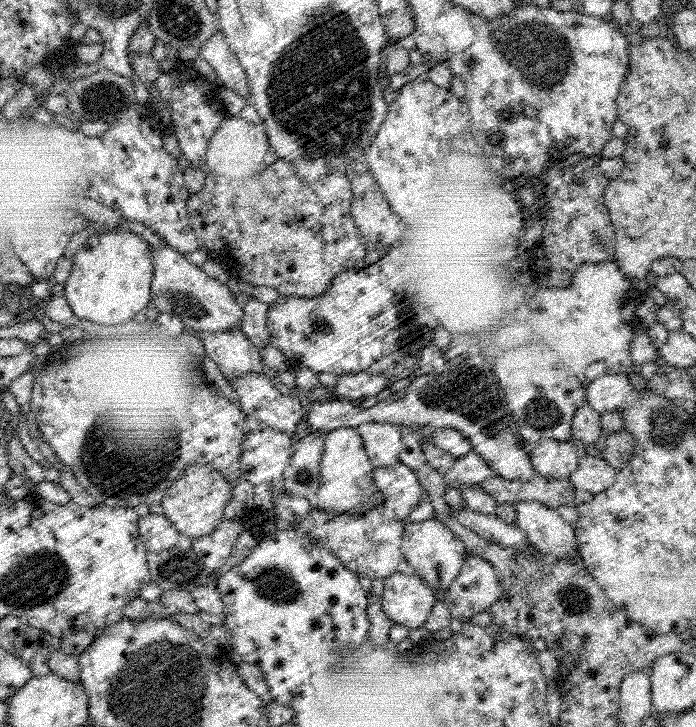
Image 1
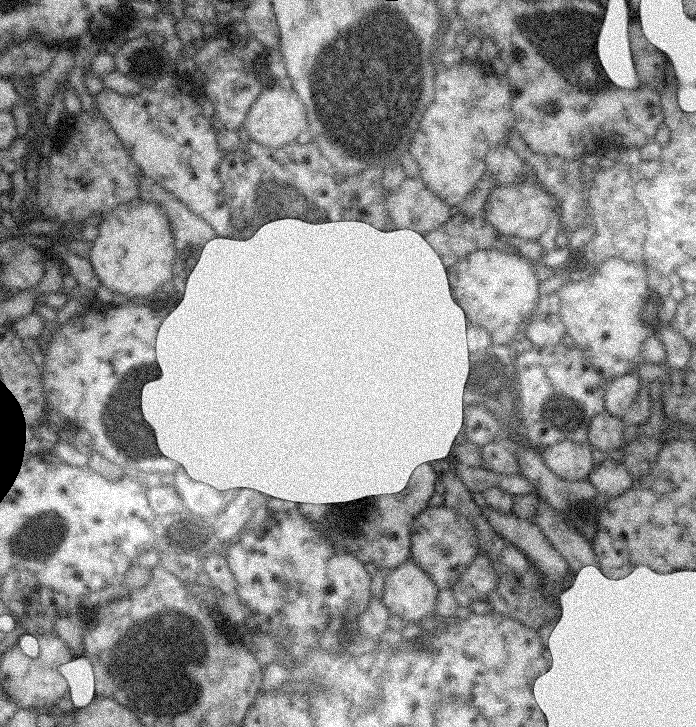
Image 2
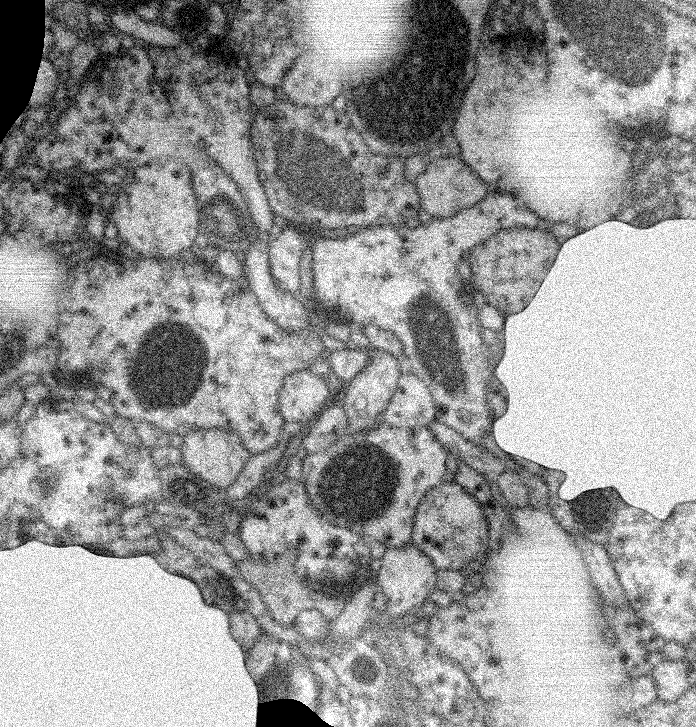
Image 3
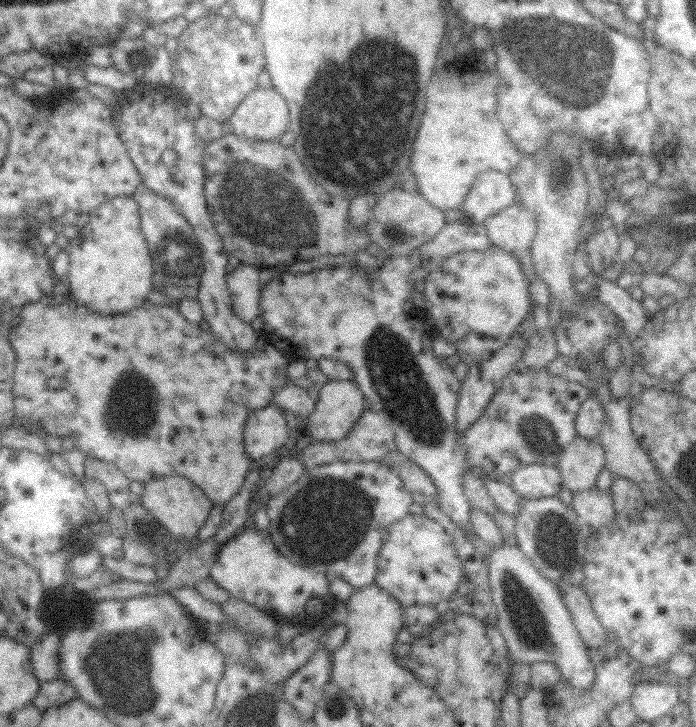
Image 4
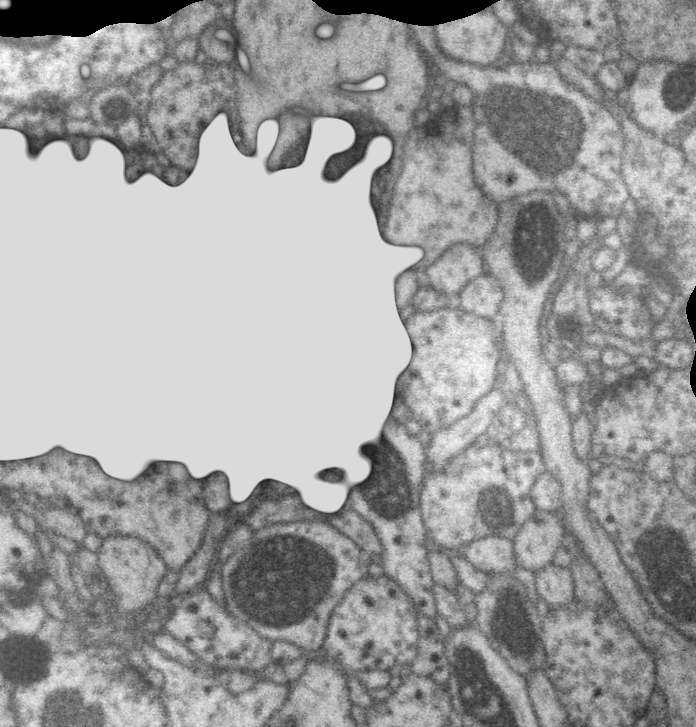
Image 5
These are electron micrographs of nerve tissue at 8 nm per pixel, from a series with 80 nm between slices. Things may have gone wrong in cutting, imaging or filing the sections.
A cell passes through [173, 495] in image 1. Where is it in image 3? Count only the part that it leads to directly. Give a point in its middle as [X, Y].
[218, 456]

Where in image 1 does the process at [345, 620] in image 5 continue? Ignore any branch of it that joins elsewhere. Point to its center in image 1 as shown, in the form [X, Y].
[435, 554]

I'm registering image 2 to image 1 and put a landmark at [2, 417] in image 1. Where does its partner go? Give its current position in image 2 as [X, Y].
[24, 372]

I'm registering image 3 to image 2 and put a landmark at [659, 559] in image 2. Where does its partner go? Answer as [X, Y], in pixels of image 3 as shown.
[665, 553]

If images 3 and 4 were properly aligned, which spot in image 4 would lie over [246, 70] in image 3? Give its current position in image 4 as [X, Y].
[198, 111]

